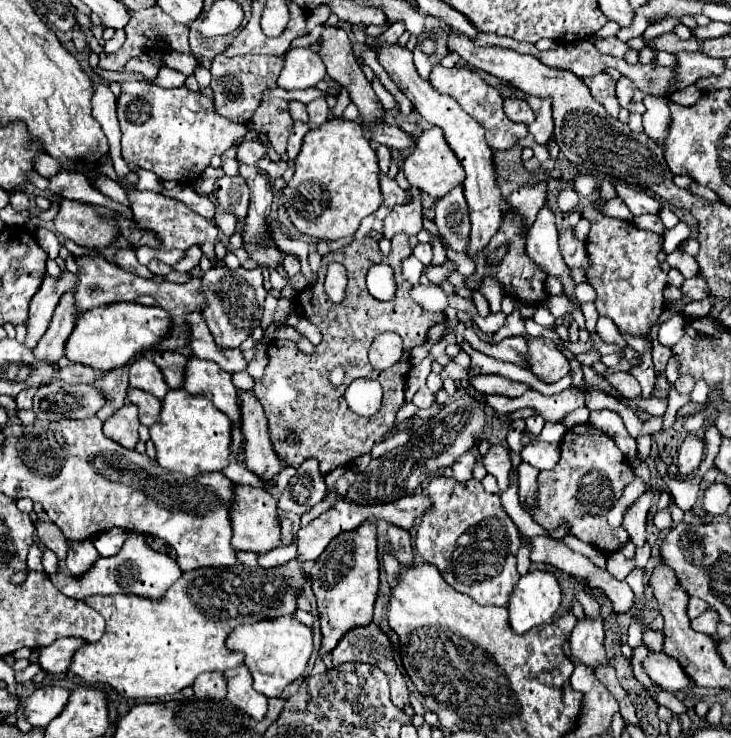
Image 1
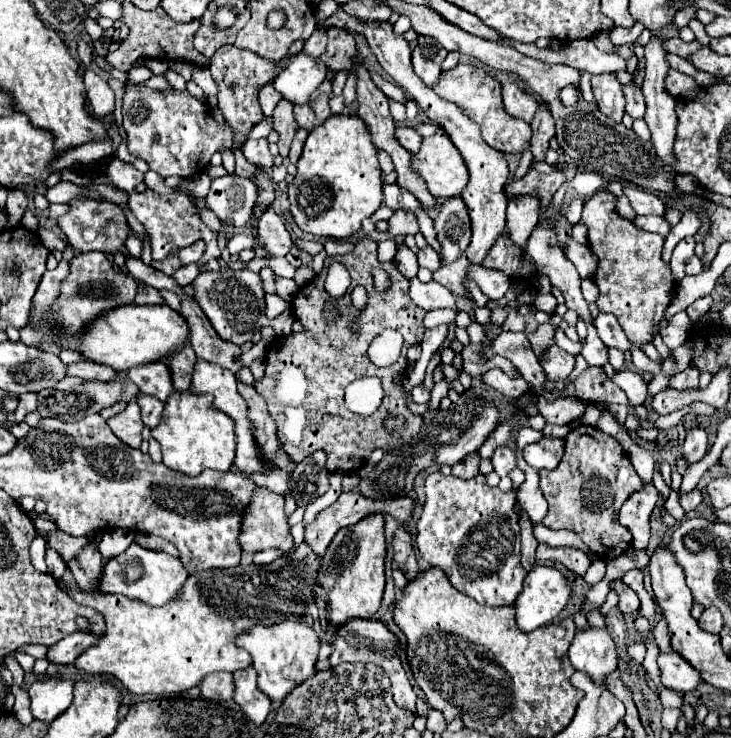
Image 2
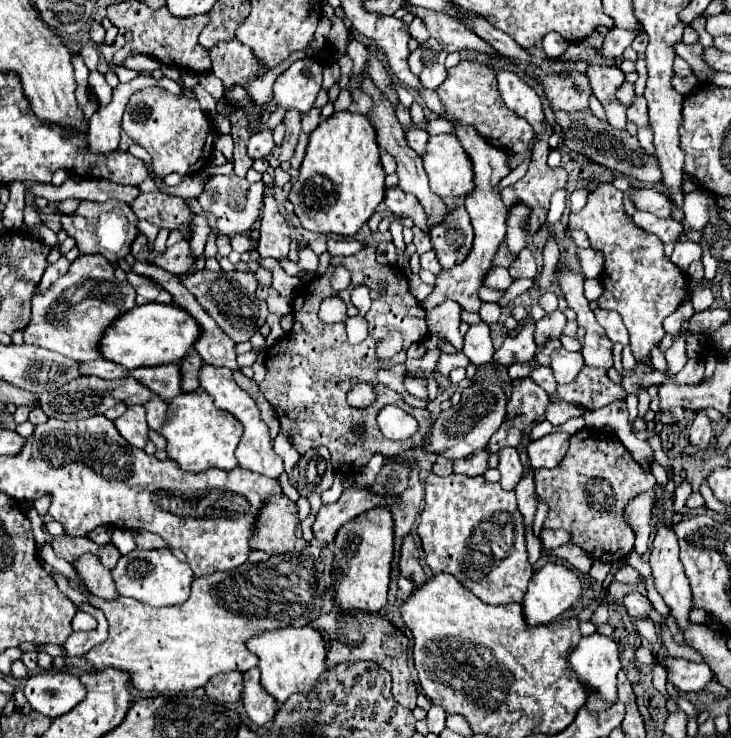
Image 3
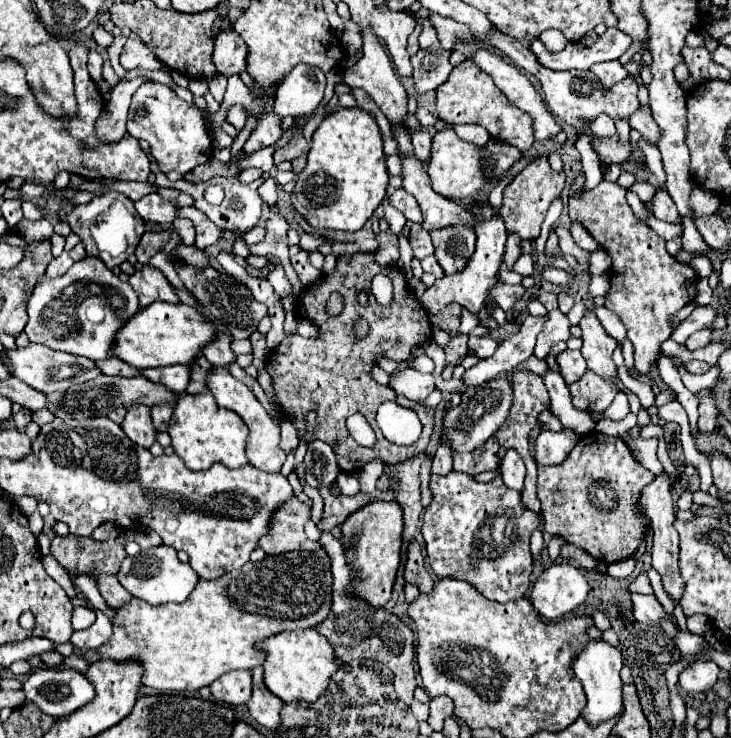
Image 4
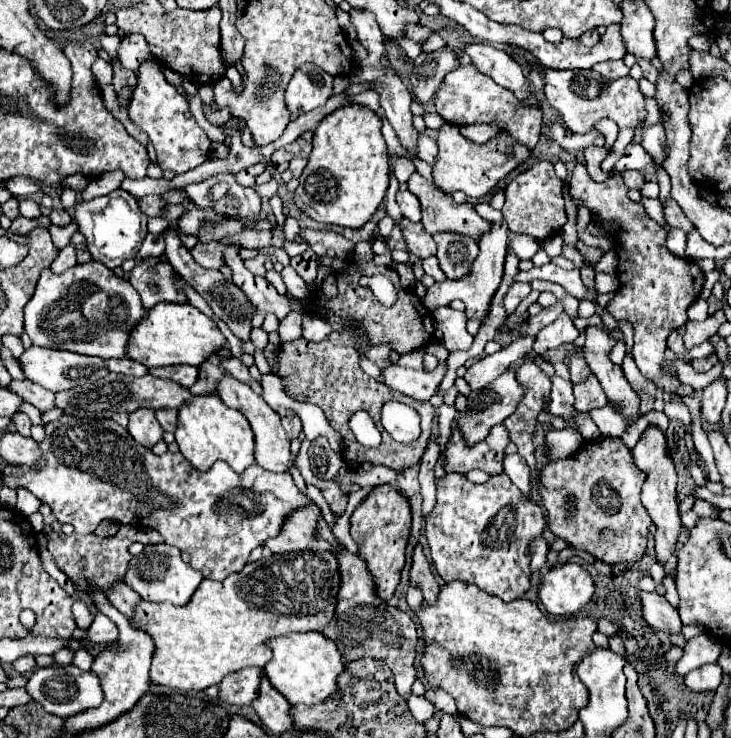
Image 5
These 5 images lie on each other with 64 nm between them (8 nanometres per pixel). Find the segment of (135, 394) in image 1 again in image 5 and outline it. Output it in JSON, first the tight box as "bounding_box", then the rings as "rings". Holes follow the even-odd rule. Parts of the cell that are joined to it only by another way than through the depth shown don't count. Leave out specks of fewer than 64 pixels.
{"bounding_box":[156,408,178,432],"rings":[[[162,408],[156,412],[156,420],[160,422],[164,432],[172,432],[176,428],[176,418],[178,418],[178,410],[174,408]]]}

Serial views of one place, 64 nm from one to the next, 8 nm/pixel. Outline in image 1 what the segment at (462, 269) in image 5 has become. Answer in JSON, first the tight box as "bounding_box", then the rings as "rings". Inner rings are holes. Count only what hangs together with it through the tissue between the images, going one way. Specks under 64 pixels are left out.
{"bounding_box":[434,186,470,250],"rings":[[[454,186],[450,194],[434,202],[434,222],[442,238],[454,248],[464,250],[470,240],[470,216],[462,186]]]}

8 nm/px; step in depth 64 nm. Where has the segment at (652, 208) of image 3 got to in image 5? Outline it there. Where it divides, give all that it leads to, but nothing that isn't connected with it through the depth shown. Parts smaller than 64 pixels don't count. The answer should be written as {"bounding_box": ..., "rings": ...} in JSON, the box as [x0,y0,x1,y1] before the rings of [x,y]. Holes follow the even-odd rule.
{"bounding_box":[662,198,694,232],"rings":[[[672,198],[662,202],[662,214],[664,214],[664,220],[668,222],[668,226],[672,226],[672,228],[680,228],[684,232],[690,232],[694,228],[692,222],[682,214],[680,206]]]}

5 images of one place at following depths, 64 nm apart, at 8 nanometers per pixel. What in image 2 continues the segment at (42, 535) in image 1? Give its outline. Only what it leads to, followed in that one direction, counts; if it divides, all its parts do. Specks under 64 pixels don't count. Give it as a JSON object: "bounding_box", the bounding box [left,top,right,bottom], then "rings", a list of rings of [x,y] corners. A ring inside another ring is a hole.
{"bounding_box":[46,530,88,562],"rings":[[[52,530],[46,534],[46,542],[68,562],[88,544],[88,538],[74,538],[62,530]]]}

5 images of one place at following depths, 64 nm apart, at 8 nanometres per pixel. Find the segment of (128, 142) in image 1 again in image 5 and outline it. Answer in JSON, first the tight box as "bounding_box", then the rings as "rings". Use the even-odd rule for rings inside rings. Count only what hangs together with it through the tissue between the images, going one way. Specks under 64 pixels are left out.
{"bounding_box":[128,62,210,174],"rings":[[[146,62],[138,68],[138,86],[132,94],[128,116],[142,132],[148,134],[150,142],[156,148],[158,166],[162,170],[174,170],[176,174],[184,174],[208,160],[210,138],[194,120],[186,98],[166,82],[158,64]]]}

